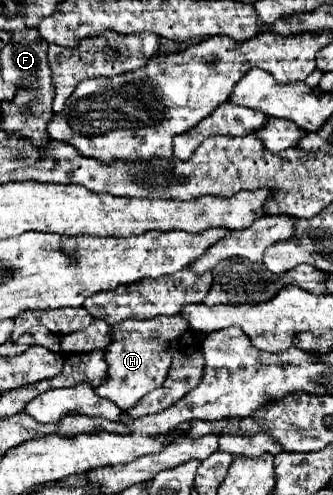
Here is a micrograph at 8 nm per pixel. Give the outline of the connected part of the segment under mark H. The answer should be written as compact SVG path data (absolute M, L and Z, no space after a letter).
M180 315L174 317L160 317L160 319L146 319L136 321L128 319L124 323L118 323L116 327L110 327L112 341L106 347L108 351L108 375L106 381L96 387L96 393L100 397L106 397L114 401L122 411L128 411L128 407L134 407L140 397L160 387L168 375L168 369L172 365L172 355L176 347L180 345L180 339L184 333L188 333L188 323L180 319Z

